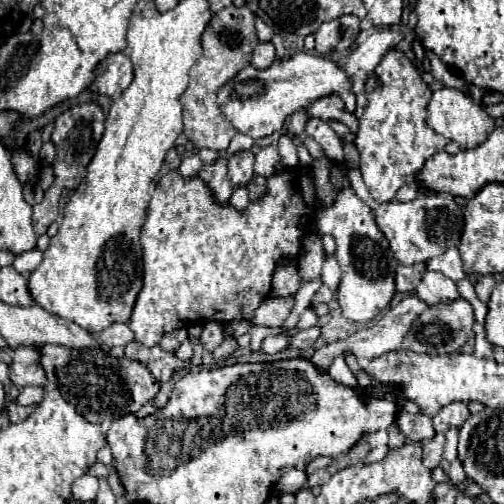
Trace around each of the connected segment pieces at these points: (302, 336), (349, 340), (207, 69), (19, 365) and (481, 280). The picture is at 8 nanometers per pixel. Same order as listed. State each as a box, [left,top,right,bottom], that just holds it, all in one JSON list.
[[290,327,320,349],[310,295,426,371],[180,7,258,151],[12,347,46,387],[468,275,496,305]]

